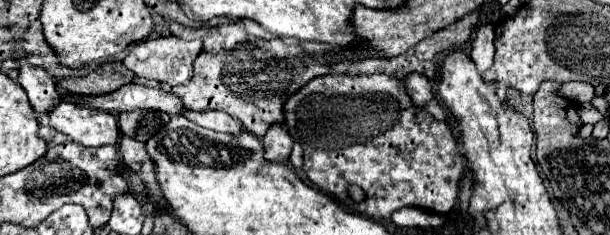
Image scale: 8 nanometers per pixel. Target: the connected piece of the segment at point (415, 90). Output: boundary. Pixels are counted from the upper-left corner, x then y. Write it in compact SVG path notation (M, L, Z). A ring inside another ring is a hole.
M410 73L408 79L406 79L406 89L408 89L408 95L412 97L412 103L416 103L416 107L424 107L428 101L434 99L434 93L432 93L432 85L428 81L426 75L420 75L420 73Z

